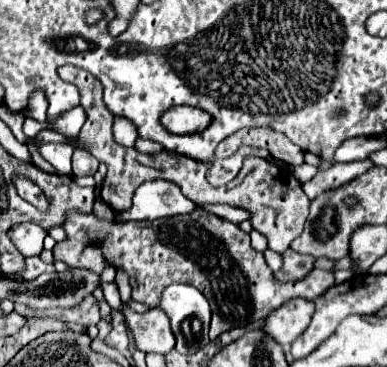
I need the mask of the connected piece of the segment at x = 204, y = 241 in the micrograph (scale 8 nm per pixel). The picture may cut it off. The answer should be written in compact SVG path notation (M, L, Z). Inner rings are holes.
M71 209L65 215L63 229L67 239L55 245L55 259L67 265L83 265L97 273L103 273L105 259L109 267L121 269L129 275L133 299L151 309L161 303L161 295L171 283L195 285L211 301L211 339L217 339L221 333L235 327L261 321L291 299L301 297L315 301L335 285L333 273L323 269L311 271L301 281L277 281L265 263L263 253L249 245L249 233L243 233L235 223L199 209L189 215L163 217L155 221L99 219L93 211L81 213Z

